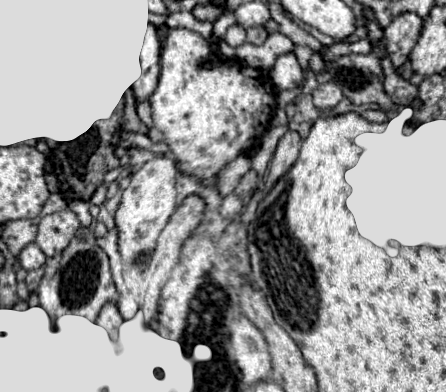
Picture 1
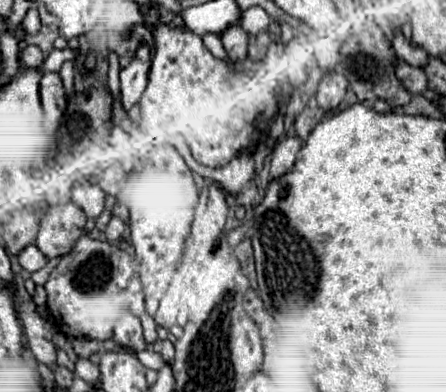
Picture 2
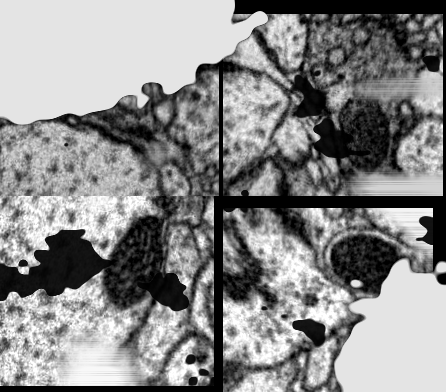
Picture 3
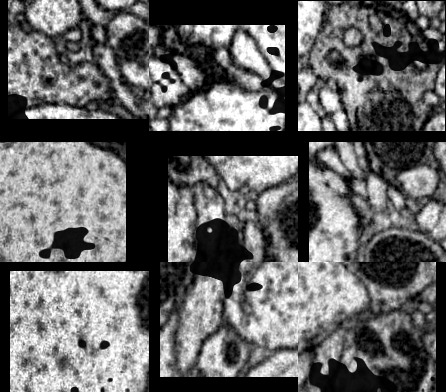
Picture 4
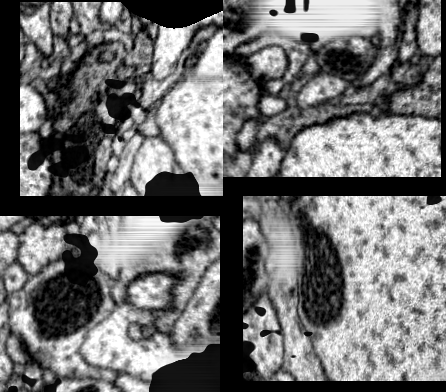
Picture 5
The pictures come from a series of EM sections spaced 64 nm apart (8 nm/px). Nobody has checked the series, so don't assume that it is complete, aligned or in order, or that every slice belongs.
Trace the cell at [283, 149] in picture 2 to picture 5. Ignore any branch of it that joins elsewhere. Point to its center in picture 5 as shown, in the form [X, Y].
[269, 155]

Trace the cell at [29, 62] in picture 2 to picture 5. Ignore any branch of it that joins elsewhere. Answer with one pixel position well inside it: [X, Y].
[38, 26]

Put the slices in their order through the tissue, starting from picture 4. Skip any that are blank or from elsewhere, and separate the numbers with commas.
4, 3, 5, 1, 2

